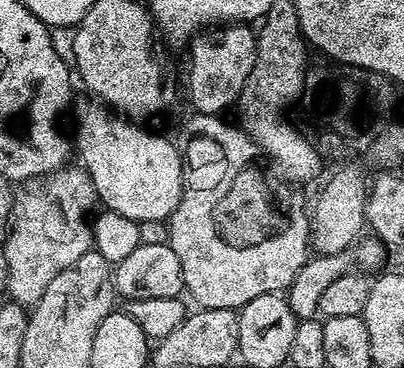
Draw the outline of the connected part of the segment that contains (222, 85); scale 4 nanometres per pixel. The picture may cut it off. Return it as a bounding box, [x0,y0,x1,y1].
[187,22,256,116]

